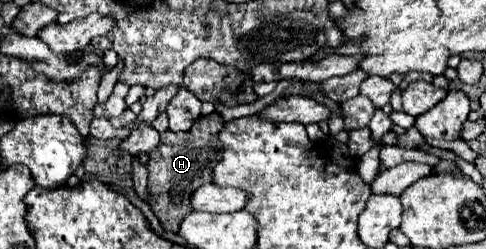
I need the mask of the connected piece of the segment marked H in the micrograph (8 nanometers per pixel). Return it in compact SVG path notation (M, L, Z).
M218 113L202 115L188 133L172 133L164 131L162 145L150 153L148 161L148 199L146 203L152 207L154 215L162 223L166 231L178 231L180 219L188 215L190 195L200 185L210 183L212 167L222 159L222 145L218 141L218 131L222 129L224 119Z

